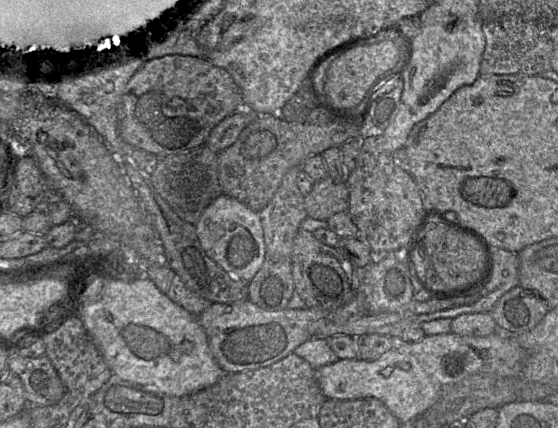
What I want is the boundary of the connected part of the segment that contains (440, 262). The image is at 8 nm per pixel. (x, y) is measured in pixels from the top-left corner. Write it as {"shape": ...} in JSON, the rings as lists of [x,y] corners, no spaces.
{"shape":[[[442,222],[430,223],[424,236],[426,253],[436,272],[450,291],[464,291],[481,284],[488,274],[487,256],[470,235],[454,230]]]}

